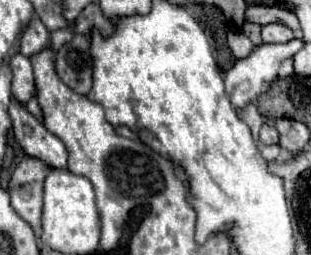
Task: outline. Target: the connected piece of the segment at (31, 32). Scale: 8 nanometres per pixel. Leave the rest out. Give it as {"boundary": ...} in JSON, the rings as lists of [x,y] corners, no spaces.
{"boundary":[[[33,17],[33,21],[29,23],[27,31],[21,37],[21,55],[25,57],[33,57],[37,53],[41,53],[43,49],[51,47],[51,33],[47,31],[47,27],[39,21],[39,17]]]}

